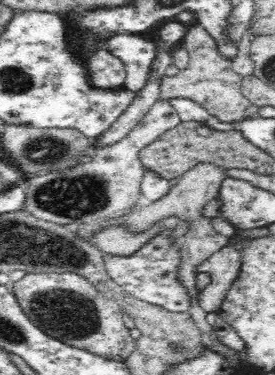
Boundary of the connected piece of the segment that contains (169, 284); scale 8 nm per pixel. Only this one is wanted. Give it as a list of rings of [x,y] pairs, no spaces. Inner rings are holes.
[[[161,229],[159,235],[150,240],[143,248],[129,257],[107,256],[104,254],[105,267],[110,278],[120,286],[120,289],[129,292],[137,299],[162,307],[170,312],[188,313],[190,298],[184,285],[178,279],[178,264],[181,254],[172,247],[170,231]]]

